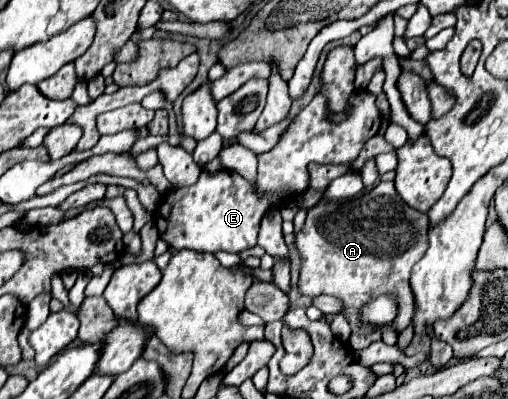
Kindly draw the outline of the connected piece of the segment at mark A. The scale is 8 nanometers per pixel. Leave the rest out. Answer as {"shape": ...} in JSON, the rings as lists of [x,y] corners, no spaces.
{"shape":[[[379,182],[371,192],[351,200],[319,202],[309,208],[303,230],[297,234],[301,256],[299,292],[305,296],[329,294],[339,298],[343,314],[355,334],[371,334],[379,328],[361,320],[361,308],[377,296],[391,294],[397,300],[393,328],[401,334],[413,318],[413,296],[407,284],[413,264],[427,250],[427,216],[403,204],[393,182]]]}

